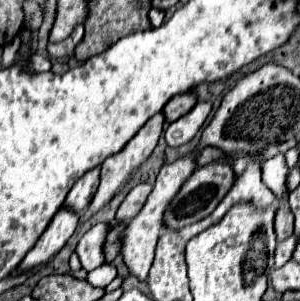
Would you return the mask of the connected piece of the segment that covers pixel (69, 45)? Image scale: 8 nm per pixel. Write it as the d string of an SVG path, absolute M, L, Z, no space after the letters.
M77 24L77 28L71 32L71 36L69 36L67 40L57 42L57 44L49 42L49 44L47 44L47 52L49 52L49 56L51 56L51 58L71 56L71 54L73 54L73 50L75 50L75 46L81 42L81 38L83 38L83 24Z

